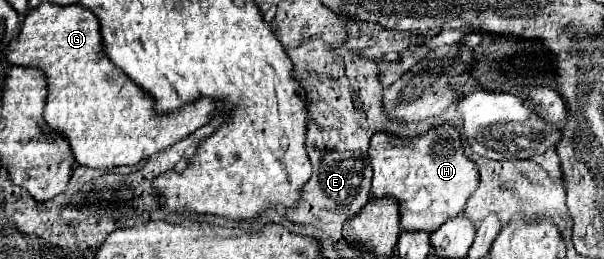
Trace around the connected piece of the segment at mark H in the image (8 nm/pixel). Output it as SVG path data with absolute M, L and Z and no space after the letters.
M451 123L431 127L427 133L409 141L387 131L377 131L371 137L369 159L373 167L371 195L391 195L399 201L401 229L437 231L443 221L465 209L467 199L479 185L477 163L465 155L461 135Z

